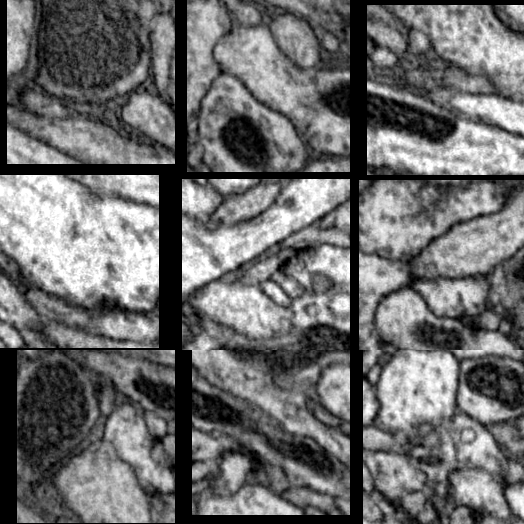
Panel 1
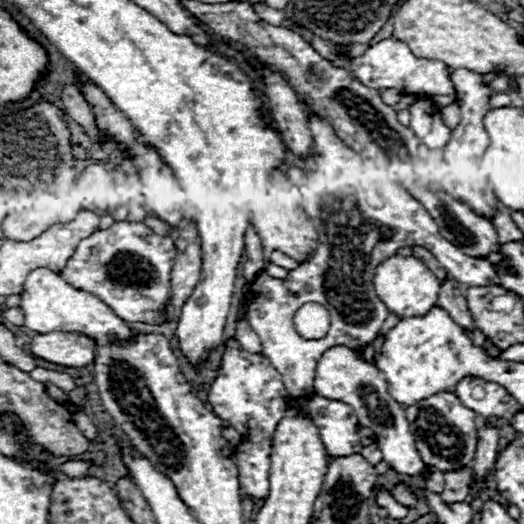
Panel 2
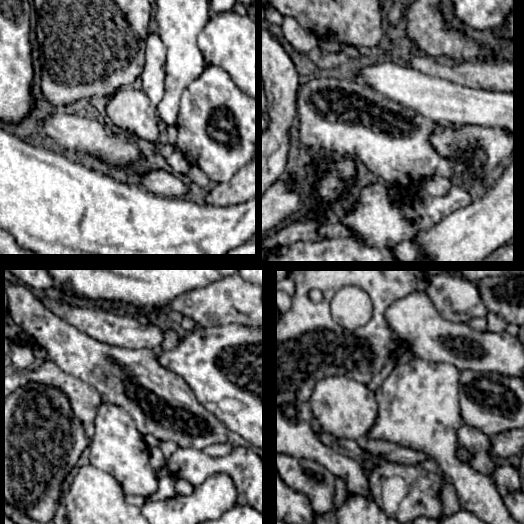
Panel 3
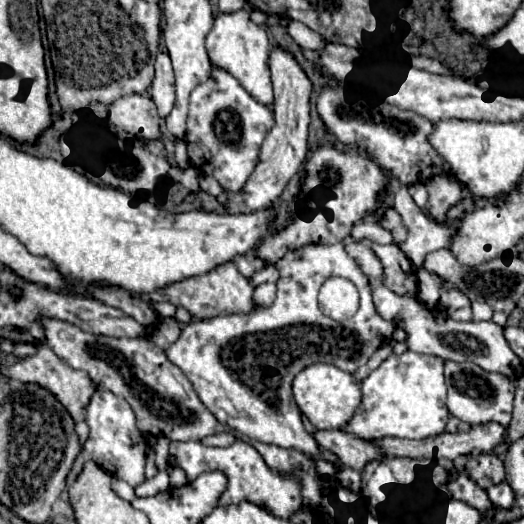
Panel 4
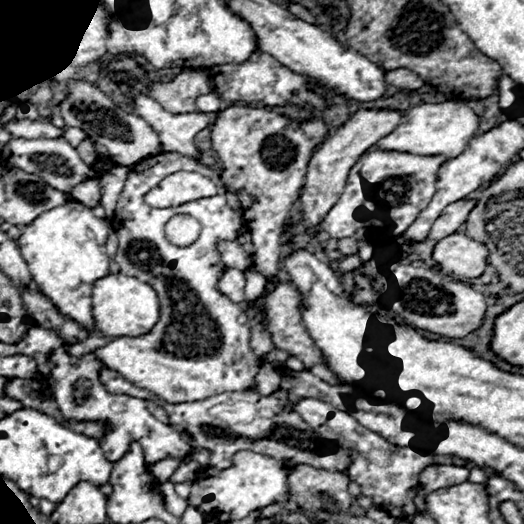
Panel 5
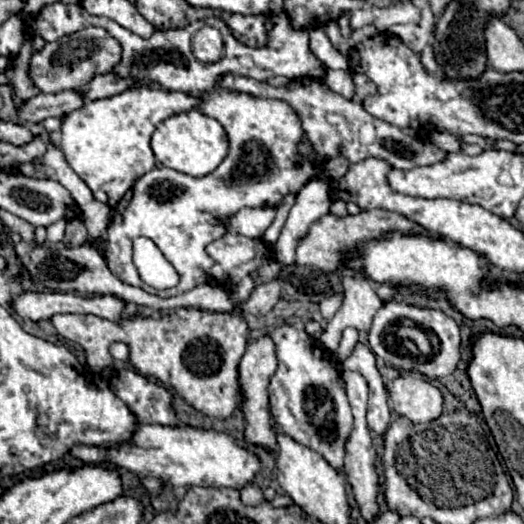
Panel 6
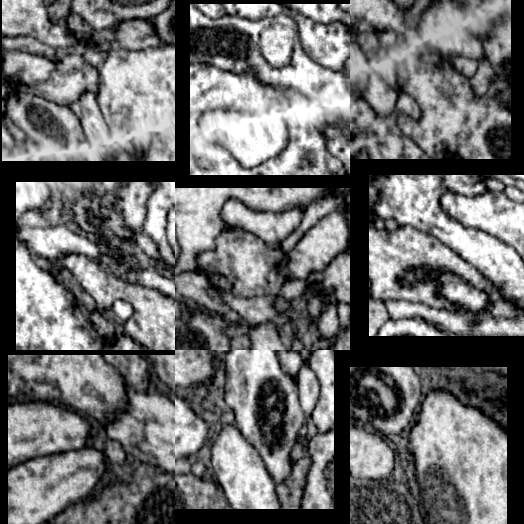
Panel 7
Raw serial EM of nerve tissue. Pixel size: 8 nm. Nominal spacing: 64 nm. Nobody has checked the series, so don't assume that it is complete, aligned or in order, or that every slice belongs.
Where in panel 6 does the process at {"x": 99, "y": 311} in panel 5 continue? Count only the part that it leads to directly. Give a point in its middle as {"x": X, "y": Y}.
{"x": 194, "y": 144}

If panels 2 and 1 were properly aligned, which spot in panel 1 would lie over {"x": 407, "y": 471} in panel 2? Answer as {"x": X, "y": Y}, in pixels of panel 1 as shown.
{"x": 517, "y": 349}

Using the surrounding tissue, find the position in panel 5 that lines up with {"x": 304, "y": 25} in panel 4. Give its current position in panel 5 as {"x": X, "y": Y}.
{"x": 406, "y": 70}

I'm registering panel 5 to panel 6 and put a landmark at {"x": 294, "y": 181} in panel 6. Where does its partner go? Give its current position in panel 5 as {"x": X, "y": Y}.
{"x": 234, "y": 344}

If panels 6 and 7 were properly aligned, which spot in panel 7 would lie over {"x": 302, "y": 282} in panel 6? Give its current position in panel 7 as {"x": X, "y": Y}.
{"x": 303, "y": 303}

